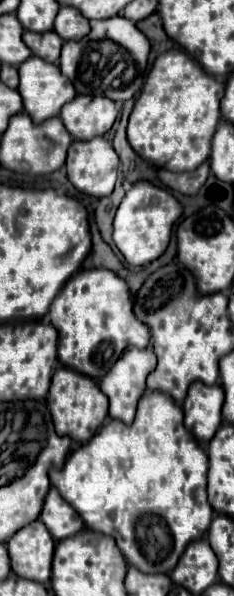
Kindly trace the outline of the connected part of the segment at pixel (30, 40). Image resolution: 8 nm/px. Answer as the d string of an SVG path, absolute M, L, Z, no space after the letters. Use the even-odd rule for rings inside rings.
M25 31L23 41L33 51L33 55L41 57L43 61L47 61L47 63L57 63L59 61L63 39L59 39L59 35L55 35L55 31L47 31L47 33Z

